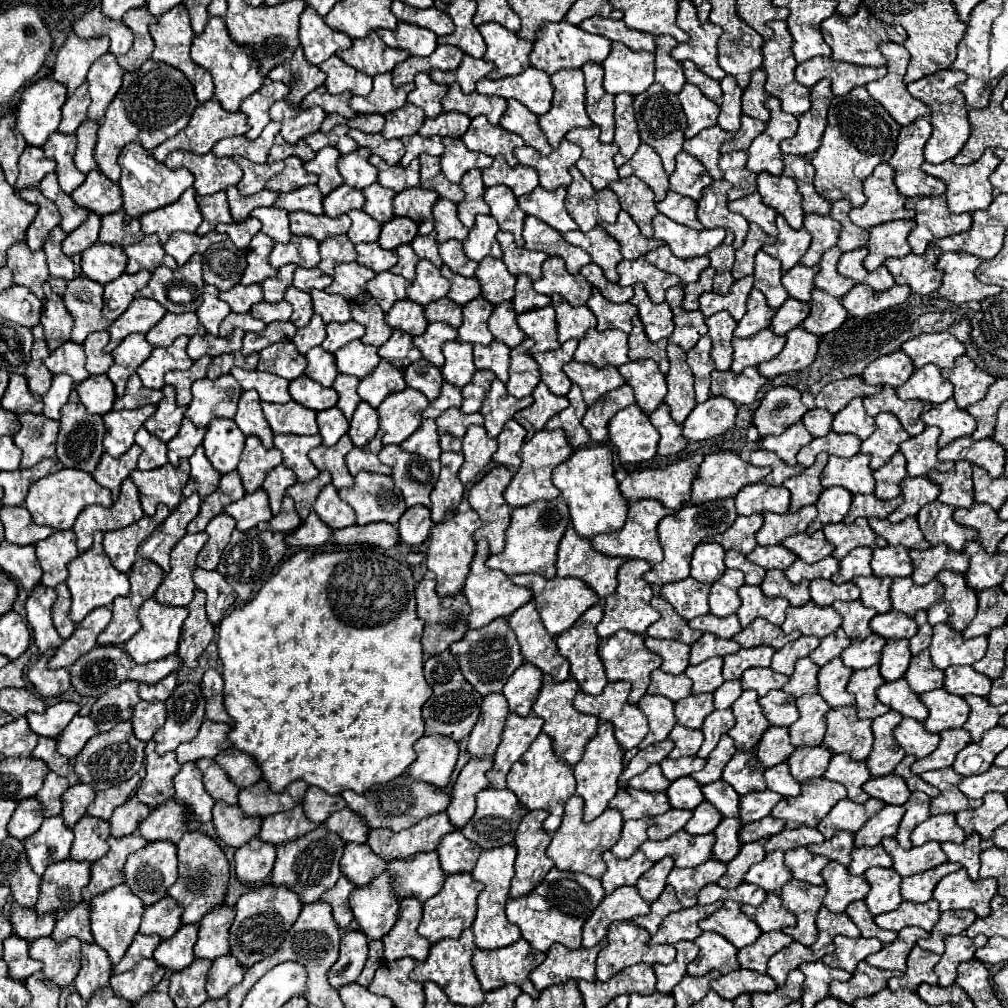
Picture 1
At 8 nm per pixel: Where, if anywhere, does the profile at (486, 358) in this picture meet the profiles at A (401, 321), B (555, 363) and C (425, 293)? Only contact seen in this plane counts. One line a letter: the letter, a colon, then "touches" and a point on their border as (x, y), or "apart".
A: apart
B: apart
C: apart

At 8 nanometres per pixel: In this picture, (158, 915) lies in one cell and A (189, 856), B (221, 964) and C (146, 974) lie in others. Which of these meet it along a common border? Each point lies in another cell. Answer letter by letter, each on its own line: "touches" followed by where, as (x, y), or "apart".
A: touches (179, 905)
B: apart
C: apart

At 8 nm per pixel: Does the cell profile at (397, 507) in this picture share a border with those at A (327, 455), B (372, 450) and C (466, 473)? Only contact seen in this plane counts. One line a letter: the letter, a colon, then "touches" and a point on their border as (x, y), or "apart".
A: touches (350, 485)
B: touches (372, 472)
C: apart

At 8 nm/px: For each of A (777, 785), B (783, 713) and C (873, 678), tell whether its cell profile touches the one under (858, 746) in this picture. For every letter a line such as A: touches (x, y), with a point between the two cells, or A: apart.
A: apart
B: apart
C: touches (861, 717)

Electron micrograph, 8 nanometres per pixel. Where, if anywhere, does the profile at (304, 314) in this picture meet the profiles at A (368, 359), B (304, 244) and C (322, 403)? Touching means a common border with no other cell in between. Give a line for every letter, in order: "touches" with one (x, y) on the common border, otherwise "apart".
A: apart
B: apart
C: apart

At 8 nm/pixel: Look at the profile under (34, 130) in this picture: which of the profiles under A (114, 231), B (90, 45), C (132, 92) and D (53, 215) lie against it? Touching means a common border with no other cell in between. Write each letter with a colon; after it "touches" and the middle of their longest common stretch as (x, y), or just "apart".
A: apart
B: touches (60, 83)
C: apart
D: apart

